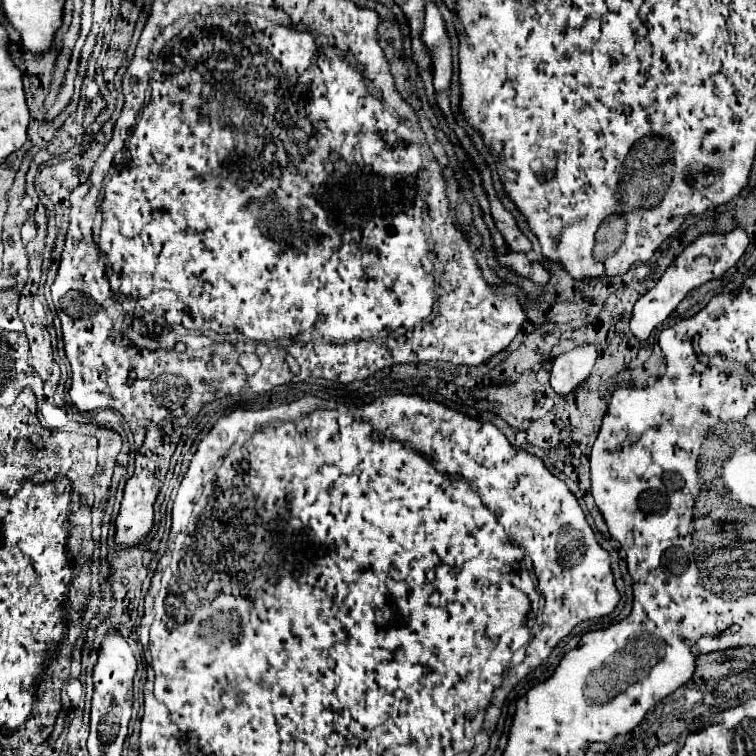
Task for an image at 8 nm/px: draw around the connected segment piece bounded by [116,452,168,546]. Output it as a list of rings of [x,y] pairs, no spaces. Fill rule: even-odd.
[[[136,454],[136,472],[124,486],[124,498],[120,506],[120,514],[116,520],[116,542],[122,546],[136,546],[140,538],[144,538],[154,522],[152,504],[160,492],[164,476],[168,472],[168,464],[156,464],[156,456],[152,460],[150,454]]]

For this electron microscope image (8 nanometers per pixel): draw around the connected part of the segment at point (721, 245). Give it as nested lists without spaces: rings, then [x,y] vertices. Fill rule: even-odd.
[[[734,228],[732,232],[726,232],[726,234],[702,234],[698,236],[692,244],[688,244],[676,258],[674,262],[664,270],[664,274],[660,276],[658,284],[648,290],[636,304],[634,304],[634,310],[632,310],[632,318],[630,318],[630,330],[636,338],[640,340],[646,340],[652,330],[656,326],[660,326],[672,310],[676,310],[676,306],[682,302],[682,298],[692,290],[692,288],[698,288],[702,286],[704,282],[708,280],[714,280],[714,278],[720,278],[728,268],[732,268],[740,258],[742,254],[746,252],[748,248],[748,234],[744,228]]]

